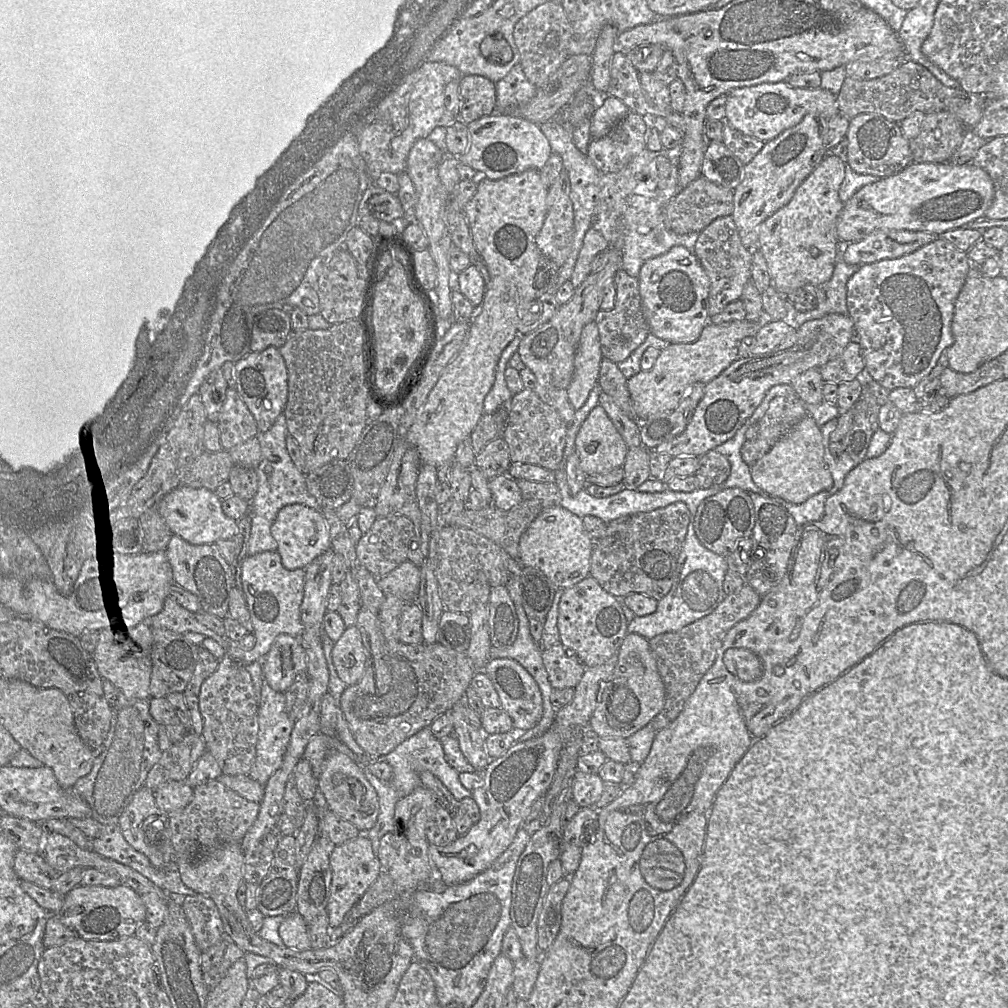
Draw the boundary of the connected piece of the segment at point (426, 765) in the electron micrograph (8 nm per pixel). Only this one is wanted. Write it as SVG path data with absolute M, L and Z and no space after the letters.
M425 727L419 732L409 737L399 744L389 754L373 756L372 760L384 761L393 769L393 776L390 780L384 781L373 775L366 765L363 766L364 774L369 783L375 789L379 801L379 814L375 825L366 833L369 838L374 853L377 855L381 838L393 830L393 819L396 803L411 794L416 788L422 785L419 773L427 770L434 774L443 785L450 791L454 799L459 802L464 798L471 797L472 791L467 790L459 780L459 773L451 767L445 759L444 751L440 740L436 739L431 732L430 727Z

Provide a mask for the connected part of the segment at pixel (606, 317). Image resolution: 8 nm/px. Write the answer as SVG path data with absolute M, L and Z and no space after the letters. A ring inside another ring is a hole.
M619 269L614 276L614 283L616 285L615 305L609 311L600 309L595 322L599 331L602 356L614 363L620 363L646 340L651 331L641 301L638 278Z

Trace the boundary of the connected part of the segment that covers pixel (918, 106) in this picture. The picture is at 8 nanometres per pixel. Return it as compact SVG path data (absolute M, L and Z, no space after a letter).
M906 58L894 71L882 77L862 80L847 75L837 95L837 104L839 112L848 119L862 113L878 113L897 123L916 111L925 114L947 111L972 129L983 117L987 98L984 95L966 92L960 87L947 87L924 66Z

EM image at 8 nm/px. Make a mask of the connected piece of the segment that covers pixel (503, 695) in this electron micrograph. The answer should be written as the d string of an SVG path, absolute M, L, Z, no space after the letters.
M510 658L490 659L483 669L498 693L501 708L511 717L513 731L525 732L535 727L543 715L541 691L528 671Z

